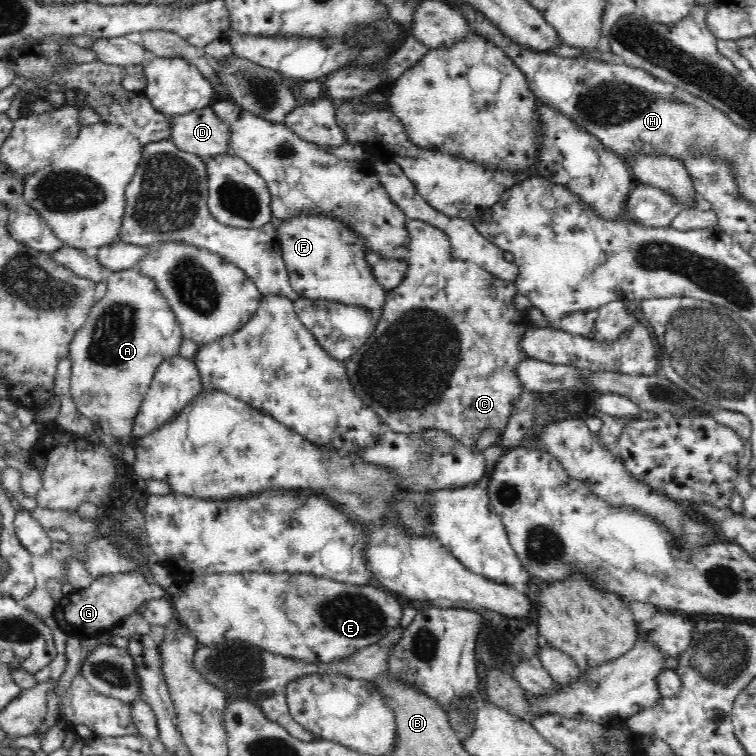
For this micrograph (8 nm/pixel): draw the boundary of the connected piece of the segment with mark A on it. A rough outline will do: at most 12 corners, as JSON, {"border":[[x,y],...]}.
{"border":[[137,268],[70,342],[70,388],[102,433],[130,441],[181,327]]}

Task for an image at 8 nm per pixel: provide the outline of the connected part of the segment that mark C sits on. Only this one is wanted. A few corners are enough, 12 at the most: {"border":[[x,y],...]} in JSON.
{"border":[[407,219],[348,360],[393,432],[472,448],[526,390],[515,283]]}

